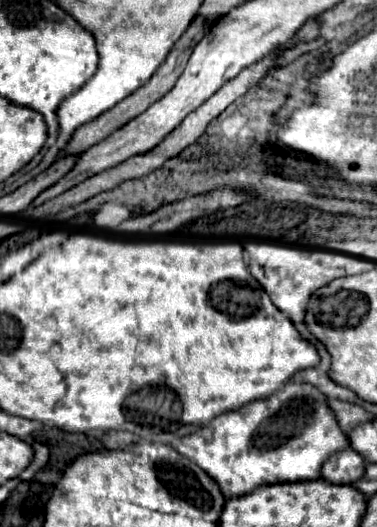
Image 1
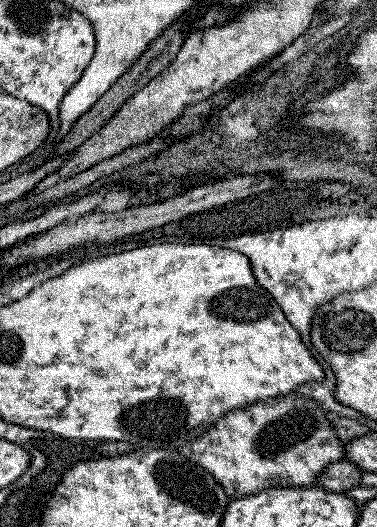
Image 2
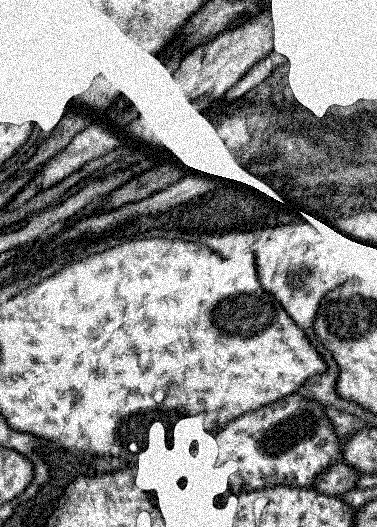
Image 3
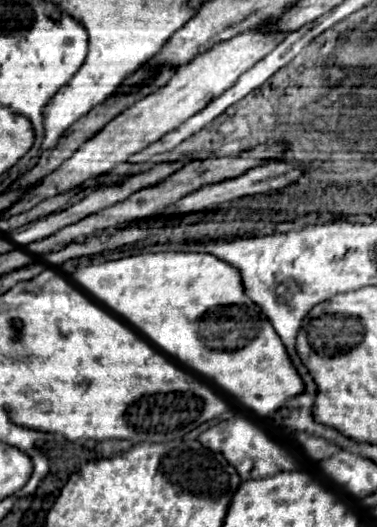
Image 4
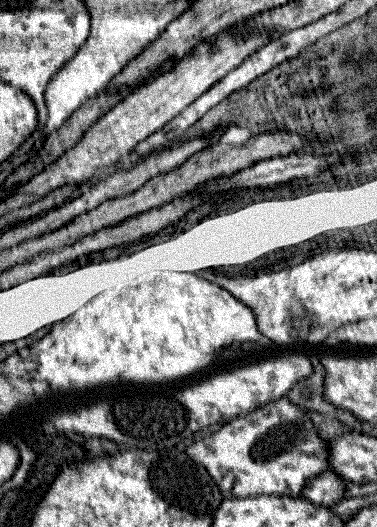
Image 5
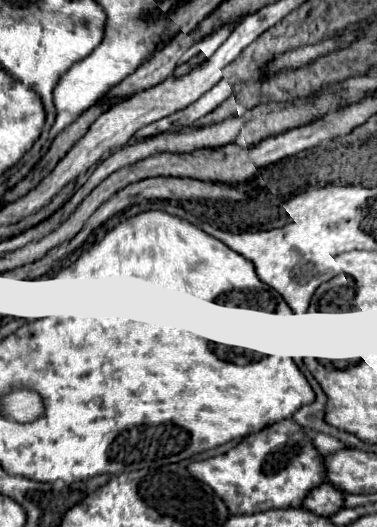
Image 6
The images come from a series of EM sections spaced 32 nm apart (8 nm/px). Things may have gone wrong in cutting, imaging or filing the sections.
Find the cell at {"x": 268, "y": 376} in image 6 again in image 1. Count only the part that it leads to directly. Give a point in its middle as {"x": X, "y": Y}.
{"x": 113, "y": 328}

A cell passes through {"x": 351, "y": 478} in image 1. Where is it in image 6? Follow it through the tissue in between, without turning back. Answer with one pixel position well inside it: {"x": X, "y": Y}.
{"x": 325, "y": 501}

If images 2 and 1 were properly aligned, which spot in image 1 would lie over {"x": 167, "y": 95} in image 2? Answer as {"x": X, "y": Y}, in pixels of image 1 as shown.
{"x": 173, "y": 111}

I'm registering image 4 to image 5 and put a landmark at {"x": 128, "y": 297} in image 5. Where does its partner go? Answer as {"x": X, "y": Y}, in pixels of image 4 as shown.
{"x": 109, "y": 283}

